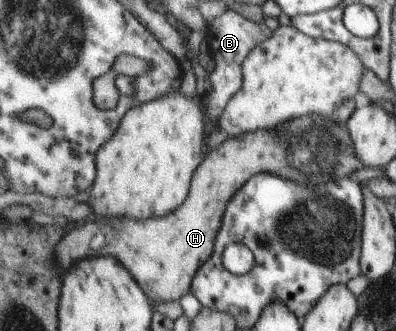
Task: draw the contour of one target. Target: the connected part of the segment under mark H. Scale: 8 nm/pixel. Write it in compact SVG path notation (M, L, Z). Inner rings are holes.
M319 114L283 122L275 131L261 130L237 138L228 137L205 156L204 163L193 176L188 199L175 212L145 222L123 216L97 219L97 222L95 218L87 220L84 226L70 231L57 244L55 258L69 268L85 256L117 256L157 304L180 301L190 292L197 271L212 258L229 203L253 176L271 171L287 178L293 176L293 182L298 184L318 184L351 176L364 168L353 150L353 138L347 125Z

